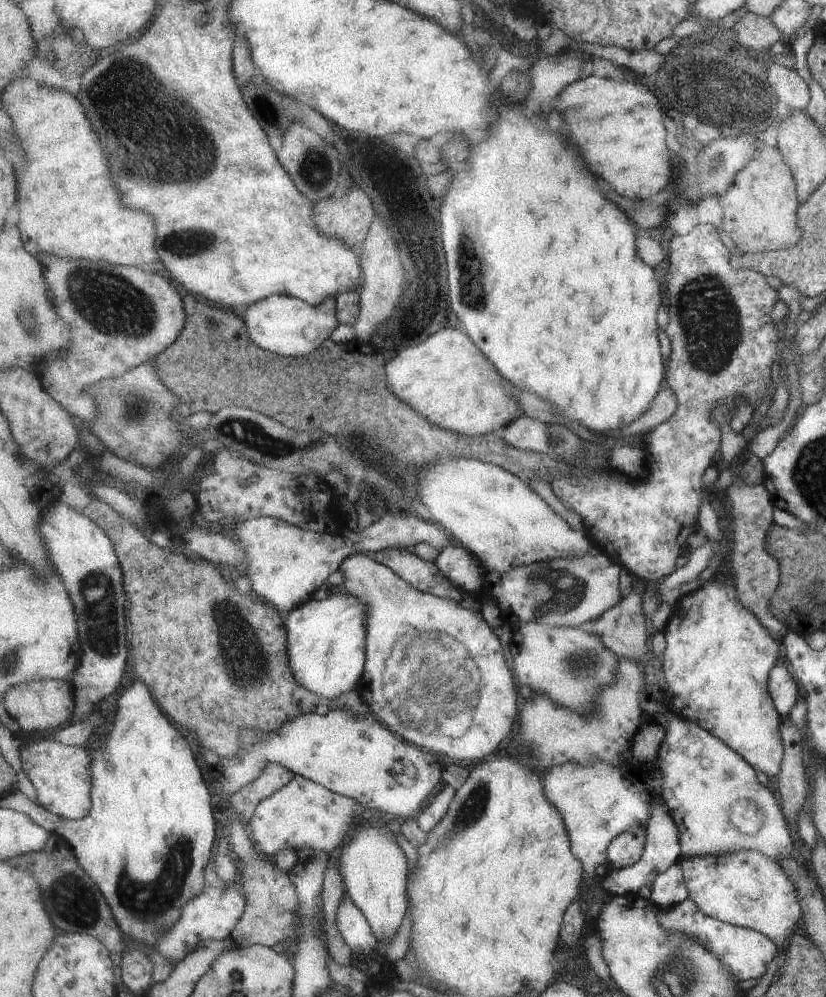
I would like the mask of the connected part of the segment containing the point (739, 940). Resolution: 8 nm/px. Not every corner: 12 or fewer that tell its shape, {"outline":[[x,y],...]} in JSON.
{"outline":[[688,899],[658,908],[668,932],[708,948],[736,980],[760,978],[776,944],[702,914]]}

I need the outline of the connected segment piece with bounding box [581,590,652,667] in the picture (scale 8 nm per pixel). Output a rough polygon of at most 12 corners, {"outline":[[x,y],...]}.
{"outline":[[642,592],[581,627],[617,655],[650,666]]}

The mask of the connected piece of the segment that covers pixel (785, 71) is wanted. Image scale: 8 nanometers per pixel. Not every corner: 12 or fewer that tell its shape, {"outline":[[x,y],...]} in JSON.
{"outline":[[769,59],[768,84],[788,110],[805,111],[809,86],[794,67]]}

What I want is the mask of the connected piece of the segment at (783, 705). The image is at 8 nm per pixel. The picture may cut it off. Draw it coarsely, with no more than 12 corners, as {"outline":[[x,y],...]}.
{"outline":[[775,666],[766,684],[781,717],[798,698],[798,682],[784,666]]}

